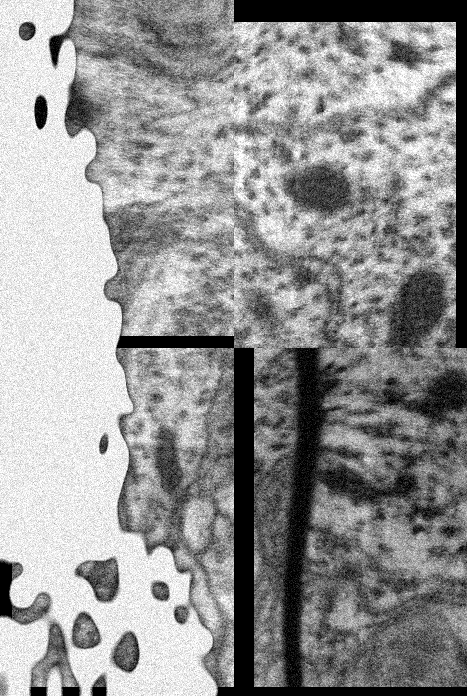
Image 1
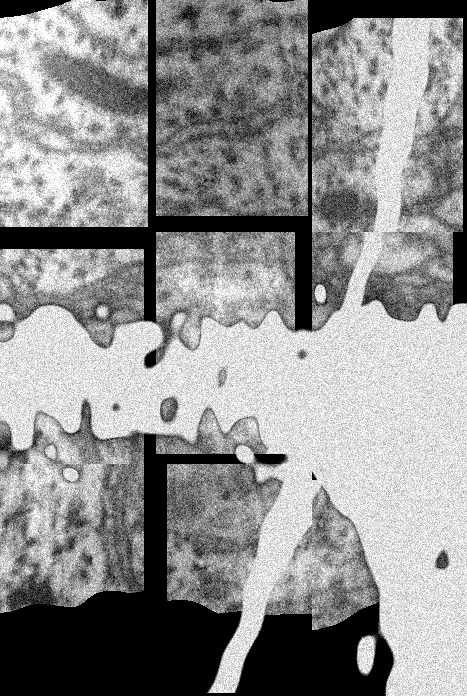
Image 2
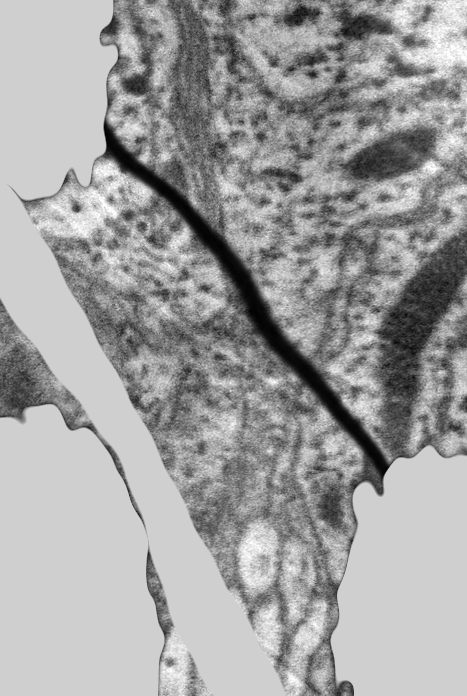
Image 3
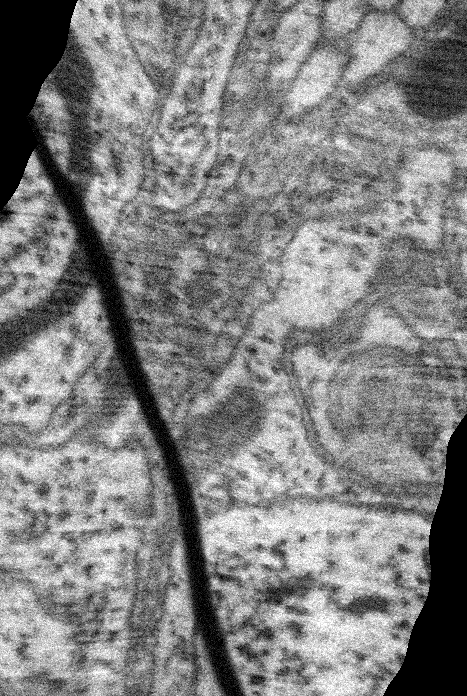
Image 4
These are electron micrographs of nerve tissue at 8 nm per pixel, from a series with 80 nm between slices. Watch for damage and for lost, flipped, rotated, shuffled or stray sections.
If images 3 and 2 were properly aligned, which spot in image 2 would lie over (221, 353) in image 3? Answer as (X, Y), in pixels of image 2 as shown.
(188, 278)

